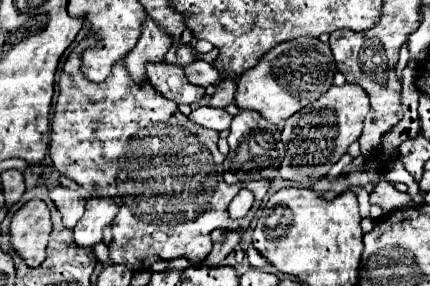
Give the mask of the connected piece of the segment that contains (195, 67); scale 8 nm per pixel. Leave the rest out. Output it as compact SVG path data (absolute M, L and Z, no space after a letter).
M196 60L192 64L192 74L194 74L194 84L202 86L202 88L216 84L218 78L220 78L218 72L216 72L216 68L212 68L212 64L202 62L202 60Z

